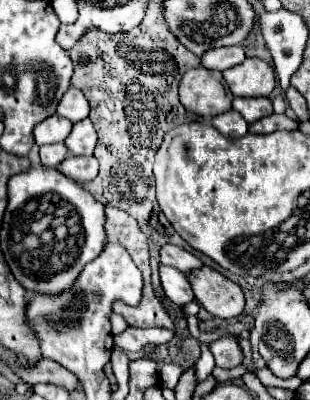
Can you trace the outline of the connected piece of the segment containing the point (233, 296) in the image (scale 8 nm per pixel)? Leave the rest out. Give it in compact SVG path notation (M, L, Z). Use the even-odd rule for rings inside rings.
M210 267L196 269L188 275L196 301L218 317L236 317L244 309L242 289Z

